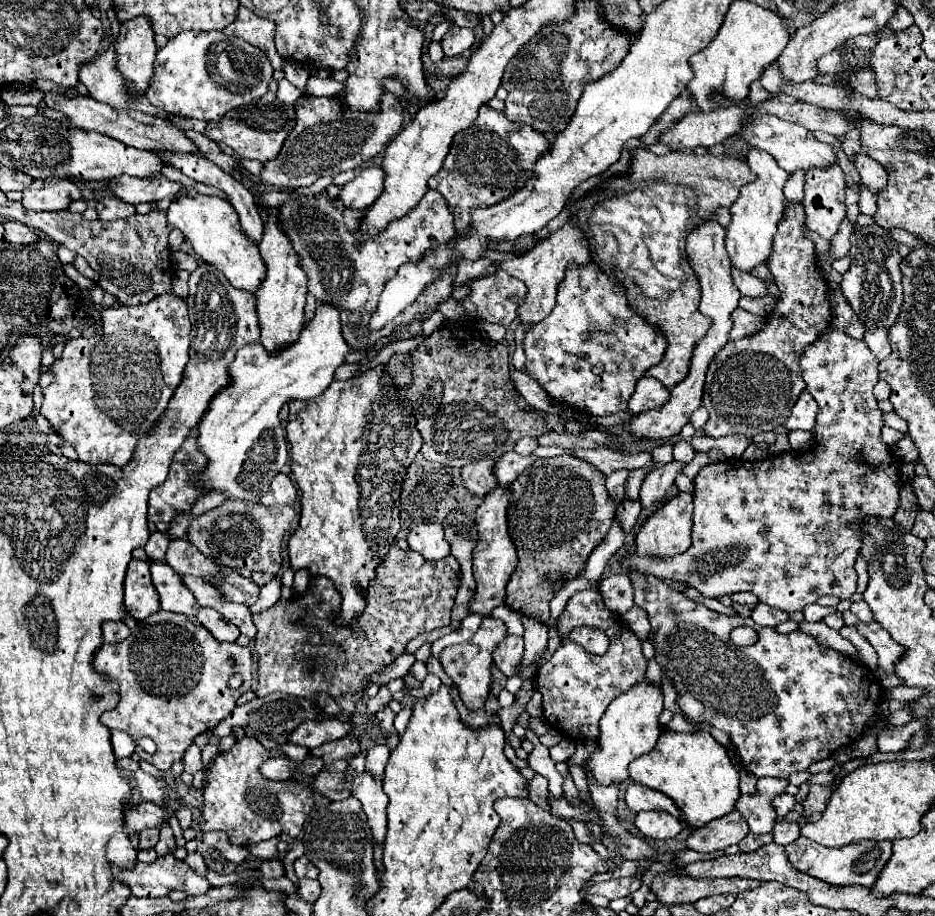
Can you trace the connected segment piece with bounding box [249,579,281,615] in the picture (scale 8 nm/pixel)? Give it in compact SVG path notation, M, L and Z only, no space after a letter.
M273 579L271 583L263 585L261 593L259 593L259 599L249 607L251 615L263 613L263 611L267 611L267 607L273 607L279 601L279 593L281 593L281 581L279 579Z

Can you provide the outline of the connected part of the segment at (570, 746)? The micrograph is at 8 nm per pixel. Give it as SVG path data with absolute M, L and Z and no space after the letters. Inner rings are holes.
M561 739L561 743L557 743L557 745L551 749L551 759L553 759L555 763L563 763L563 761L567 761L573 753L575 753L575 743L569 741L569 739Z

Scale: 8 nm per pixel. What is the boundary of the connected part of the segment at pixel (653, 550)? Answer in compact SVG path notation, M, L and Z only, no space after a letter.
M679 493L669 499L663 507L647 517L647 521L639 527L635 535L635 553L637 555L653 555L653 557L673 557L689 549L691 545L691 527L693 527L693 495Z

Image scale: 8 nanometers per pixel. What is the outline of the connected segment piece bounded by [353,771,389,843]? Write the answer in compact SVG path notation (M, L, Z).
M367 771L357 775L353 779L353 797L357 797L361 801L375 841L383 843L385 831L387 831L387 805L389 805L389 799L383 793L381 777L375 777Z

